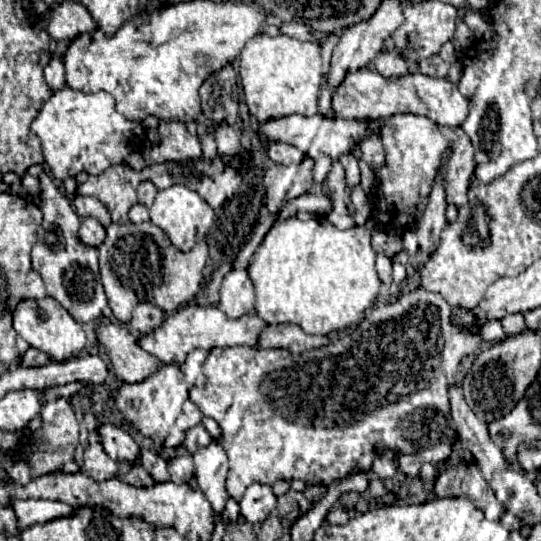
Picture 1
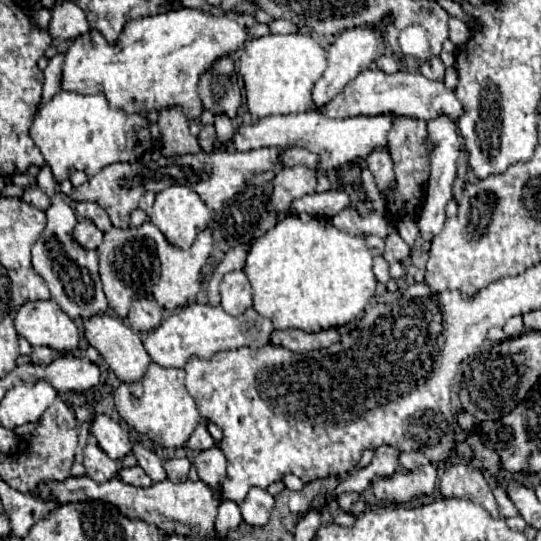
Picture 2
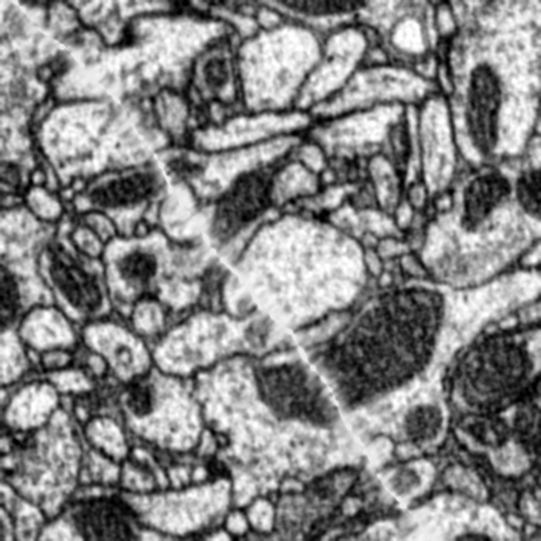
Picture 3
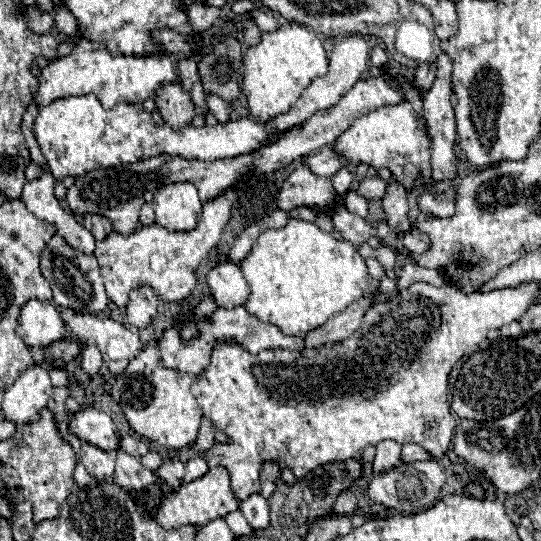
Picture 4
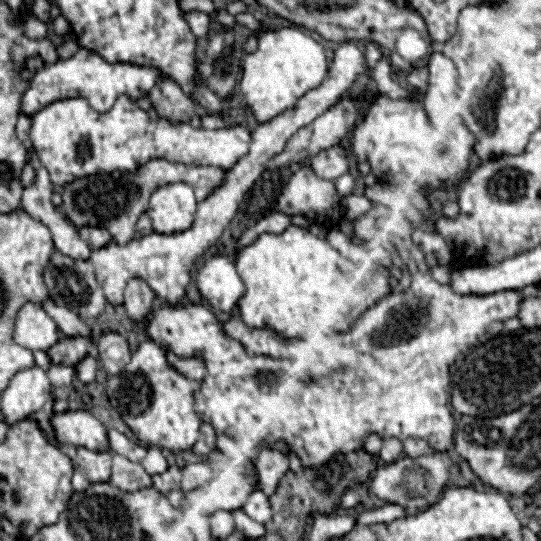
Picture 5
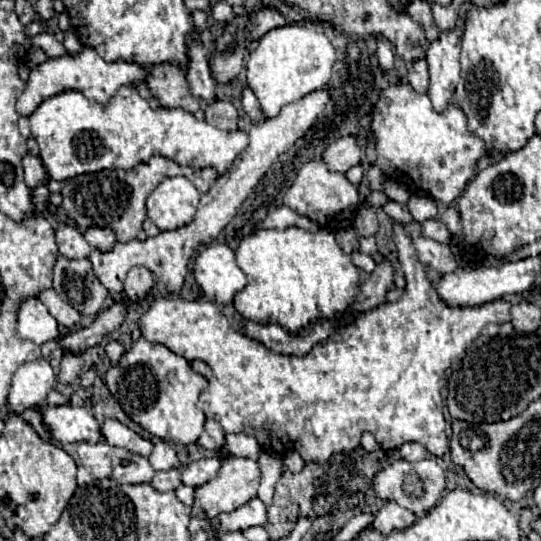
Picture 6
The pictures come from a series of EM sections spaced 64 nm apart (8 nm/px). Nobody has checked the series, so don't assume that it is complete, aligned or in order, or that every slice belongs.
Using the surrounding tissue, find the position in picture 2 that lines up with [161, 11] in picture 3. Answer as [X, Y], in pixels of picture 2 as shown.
[166, 16]

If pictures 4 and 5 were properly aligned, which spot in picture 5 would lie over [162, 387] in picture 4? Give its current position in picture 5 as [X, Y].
[159, 391]

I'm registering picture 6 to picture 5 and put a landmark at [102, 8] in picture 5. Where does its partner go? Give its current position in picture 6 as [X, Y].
[105, 4]

